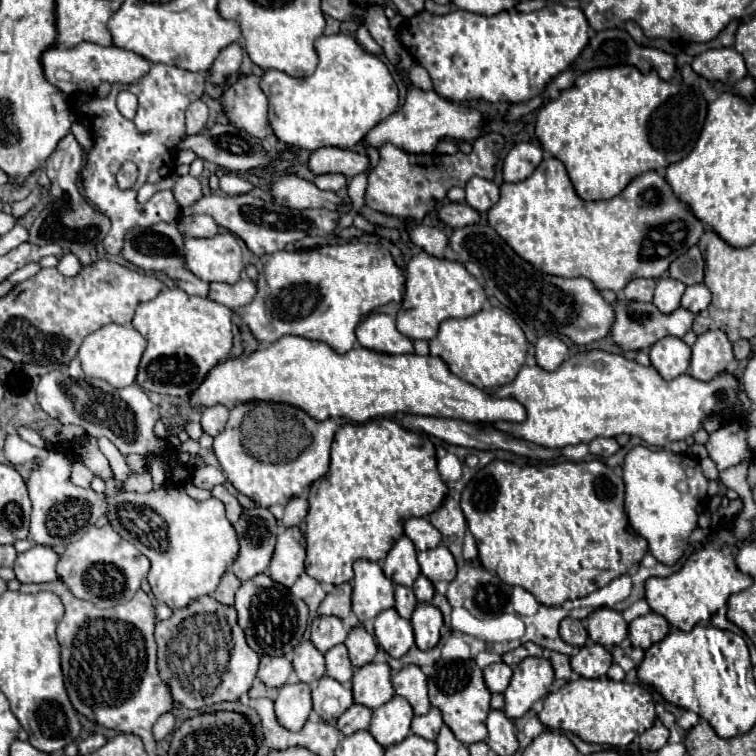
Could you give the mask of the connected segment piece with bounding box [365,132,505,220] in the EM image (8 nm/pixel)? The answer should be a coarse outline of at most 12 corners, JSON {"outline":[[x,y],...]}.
{"outline":[[505,140],[471,154],[407,154],[387,142],[365,204],[421,220],[473,176],[491,180]]}

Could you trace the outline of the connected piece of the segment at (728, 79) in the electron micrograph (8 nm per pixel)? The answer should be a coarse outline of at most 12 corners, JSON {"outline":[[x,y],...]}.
{"outline":[[735,48],[707,50],[693,70],[707,80],[733,86],[747,76]]}

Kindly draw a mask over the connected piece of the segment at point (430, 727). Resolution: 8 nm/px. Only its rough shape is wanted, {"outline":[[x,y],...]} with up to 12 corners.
{"outline":[[431,708],[415,716],[411,732],[435,740],[443,726],[441,712]]}

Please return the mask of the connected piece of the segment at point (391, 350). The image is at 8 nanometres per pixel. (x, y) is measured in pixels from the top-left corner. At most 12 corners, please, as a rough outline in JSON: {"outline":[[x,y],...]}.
{"outline":[[383,310],[357,326],[357,342],[383,354],[413,354],[413,342]]}

